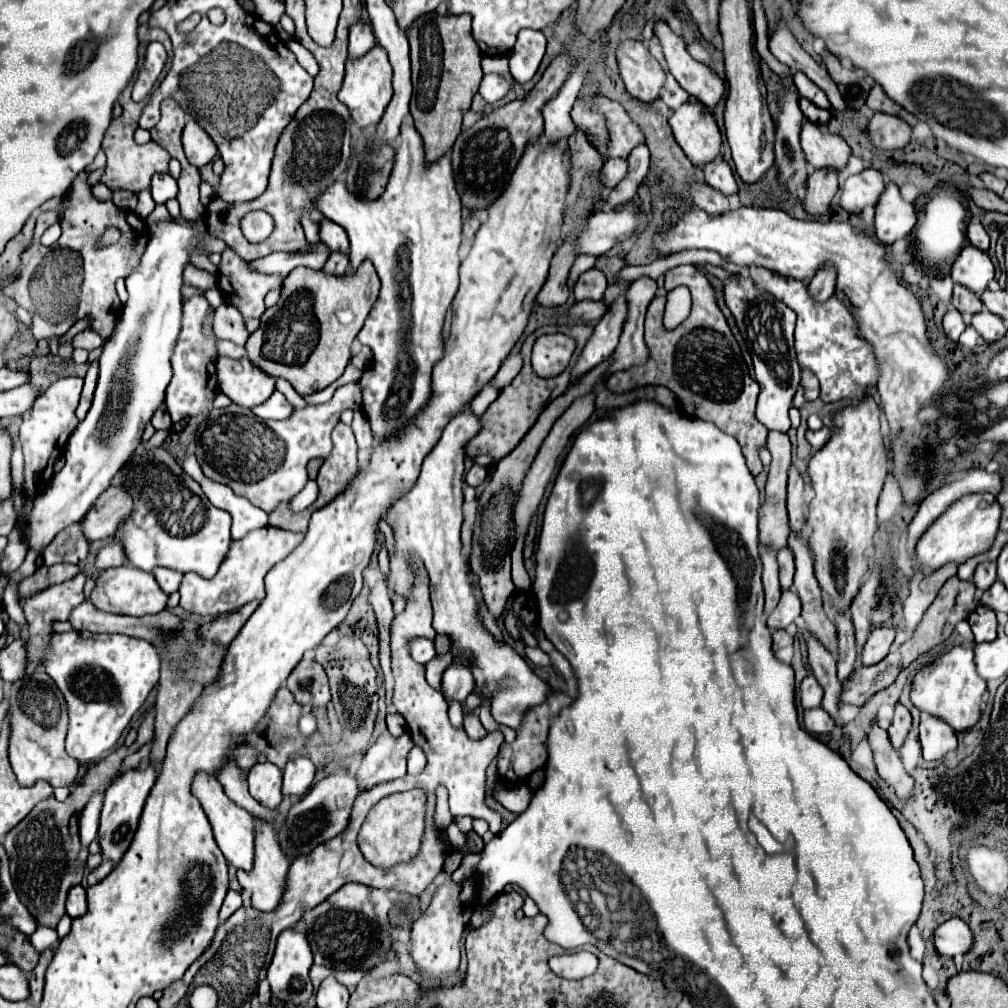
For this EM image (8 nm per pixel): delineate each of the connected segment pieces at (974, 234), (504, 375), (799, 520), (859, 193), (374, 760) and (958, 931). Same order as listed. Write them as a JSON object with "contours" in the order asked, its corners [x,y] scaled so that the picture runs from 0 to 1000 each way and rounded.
{"contours":[[[[963,219],[959,225],[959,235],[963,239],[963,243],[967,243],[973,249],[981,247],[981,233],[977,229],[977,225],[971,219]]],[[[505,352],[505,354],[497,360],[493,372],[489,374],[489,382],[491,382],[493,386],[499,386],[501,382],[505,382],[507,376],[517,368],[517,362],[519,362],[517,352]]],[[[783,463],[783,479],[781,479],[781,505],[783,505],[783,519],[787,529],[795,529],[799,511],[797,511],[797,473],[793,471],[791,463]]],[[[858,168],[852,174],[844,174],[838,178],[832,203],[842,211],[854,209],[858,203],[868,203],[876,188],[878,182],[874,172],[868,168]]],[[[388,727],[376,729],[376,733],[366,741],[360,751],[358,763],[354,765],[354,773],[358,773],[358,783],[366,783],[374,777],[388,775],[402,769],[402,751],[410,735],[406,727],[390,731]]],[[[945,910],[928,922],[926,936],[934,947],[947,949],[951,945],[961,943],[963,936],[965,936],[965,928],[957,914]]]]}

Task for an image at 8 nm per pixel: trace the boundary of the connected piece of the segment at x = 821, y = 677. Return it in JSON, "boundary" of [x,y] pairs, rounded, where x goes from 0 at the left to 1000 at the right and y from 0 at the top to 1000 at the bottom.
{"boundary":[[[797,624],[797,632],[801,636],[801,648],[803,648],[803,660],[805,666],[811,674],[811,678],[816,682],[818,689],[814,695],[814,701],[828,713],[828,717],[834,721],[834,713],[832,713],[832,697],[834,697],[834,688],[836,682],[830,674],[830,652],[822,646],[818,646],[818,642],[813,638],[813,634]]]}

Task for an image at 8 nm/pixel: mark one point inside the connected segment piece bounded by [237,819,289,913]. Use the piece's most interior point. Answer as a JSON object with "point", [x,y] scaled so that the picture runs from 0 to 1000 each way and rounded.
{"point":[266,873]}

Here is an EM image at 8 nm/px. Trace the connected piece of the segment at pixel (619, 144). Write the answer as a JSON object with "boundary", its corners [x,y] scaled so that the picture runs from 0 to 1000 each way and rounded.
{"boundary":[[[594,96],[592,110],[596,110],[604,120],[604,128],[606,128],[606,138],[602,144],[604,156],[624,156],[626,148],[632,142],[640,140],[640,136],[636,134],[636,128],[624,118],[622,110],[612,100]]]}

